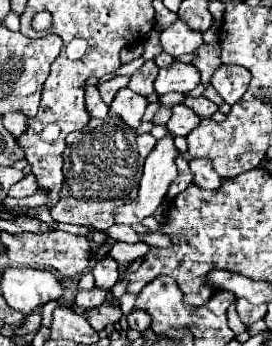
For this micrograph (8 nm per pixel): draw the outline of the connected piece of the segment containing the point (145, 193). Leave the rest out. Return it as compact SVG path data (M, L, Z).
M172 134L158 140L154 150L146 156L144 174L138 186L136 200L114 210L116 224L134 226L154 214L154 210L164 202L170 182L178 174L176 164L174 164L176 156L178 156L178 150L172 142Z

